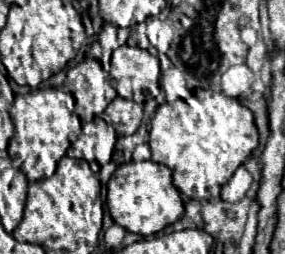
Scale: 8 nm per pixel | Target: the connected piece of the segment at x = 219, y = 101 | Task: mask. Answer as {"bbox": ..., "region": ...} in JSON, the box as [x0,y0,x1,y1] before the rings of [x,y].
{"bbox":[150,91,258,199],"region":[[[214,91],[210,115],[196,115],[182,99],[158,107],[150,127],[152,161],[174,171],[174,185],[190,199],[218,199],[220,189],[244,159],[258,147],[258,129],[254,115],[236,99]]]}

